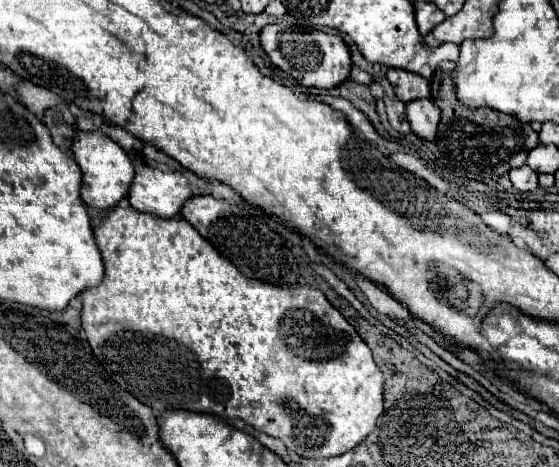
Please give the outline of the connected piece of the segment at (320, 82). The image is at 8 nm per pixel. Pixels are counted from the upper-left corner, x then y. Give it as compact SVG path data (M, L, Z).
M277 23L277 25L263 27L261 45L263 45L263 49L269 55L273 65L277 65L281 71L289 73L293 79L301 81L307 87L333 89L349 79L351 51L339 35L329 35L323 31L297 33L297 31L289 31L281 23Z

